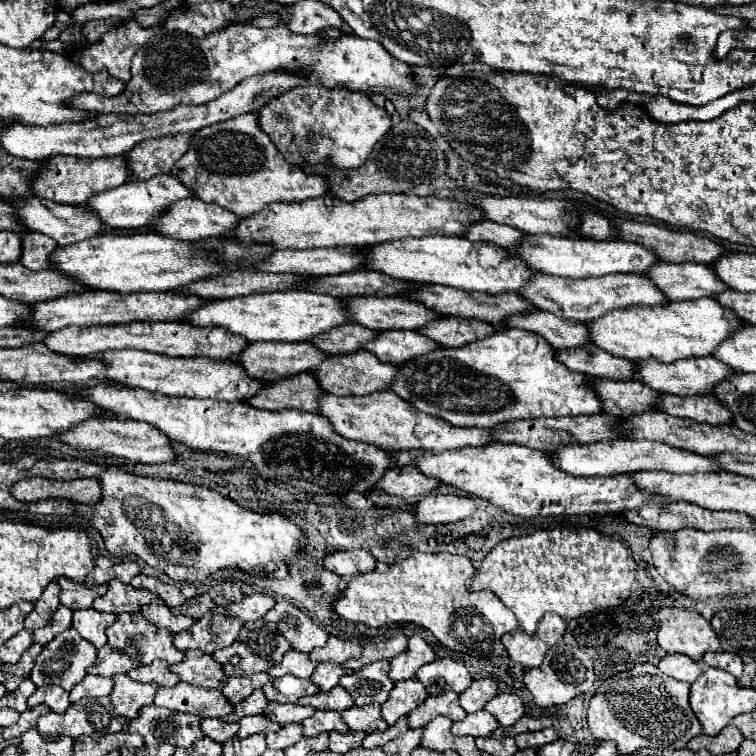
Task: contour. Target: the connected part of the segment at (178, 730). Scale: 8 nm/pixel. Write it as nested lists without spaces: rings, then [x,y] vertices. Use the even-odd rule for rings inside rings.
[[[145,706],[137,720],[129,722],[129,732],[139,732],[145,740],[145,746],[159,746],[159,744],[173,744],[179,748],[187,748],[197,742],[203,732],[199,726],[197,716],[181,714],[169,708],[159,706]]]

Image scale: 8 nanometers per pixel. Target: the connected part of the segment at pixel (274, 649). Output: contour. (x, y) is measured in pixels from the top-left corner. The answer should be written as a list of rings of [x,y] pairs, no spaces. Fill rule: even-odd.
[[[255,620],[241,628],[239,638],[231,646],[213,652],[213,658],[221,662],[227,676],[253,676],[257,672],[267,672],[271,666],[281,662],[283,654],[289,652],[289,648],[289,642],[277,632],[277,628],[273,628],[273,624],[267,624],[265,620]],[[231,656],[239,656],[239,662],[235,666],[229,662]]]

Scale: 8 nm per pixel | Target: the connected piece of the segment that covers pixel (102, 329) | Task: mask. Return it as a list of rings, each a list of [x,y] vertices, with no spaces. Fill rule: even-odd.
[[[131,322],[131,324],[105,324],[85,328],[67,326],[57,332],[51,332],[45,338],[45,346],[65,356],[87,356],[93,352],[135,348],[165,356],[207,356],[213,360],[227,360],[229,356],[237,356],[247,344],[249,342],[245,338],[233,336],[221,327],[195,328],[185,322]]]

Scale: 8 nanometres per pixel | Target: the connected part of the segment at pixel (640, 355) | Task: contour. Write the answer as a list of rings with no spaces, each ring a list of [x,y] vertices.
[[[713,298],[693,302],[669,302],[669,306],[633,306],[633,310],[611,310],[593,322],[585,322],[589,338],[601,350],[633,362],[655,358],[675,362],[693,356],[711,356],[711,352],[729,338],[743,322]]]

